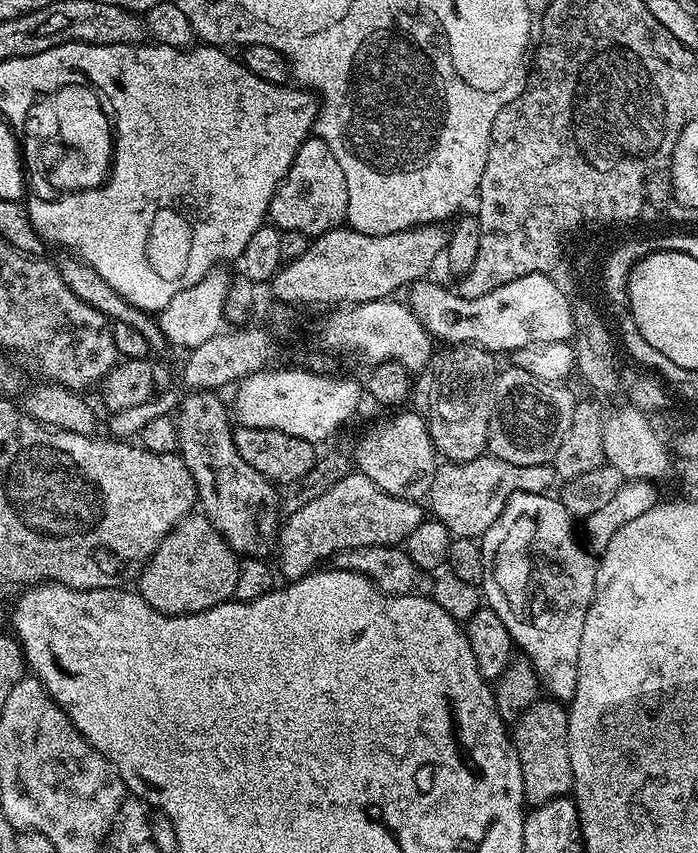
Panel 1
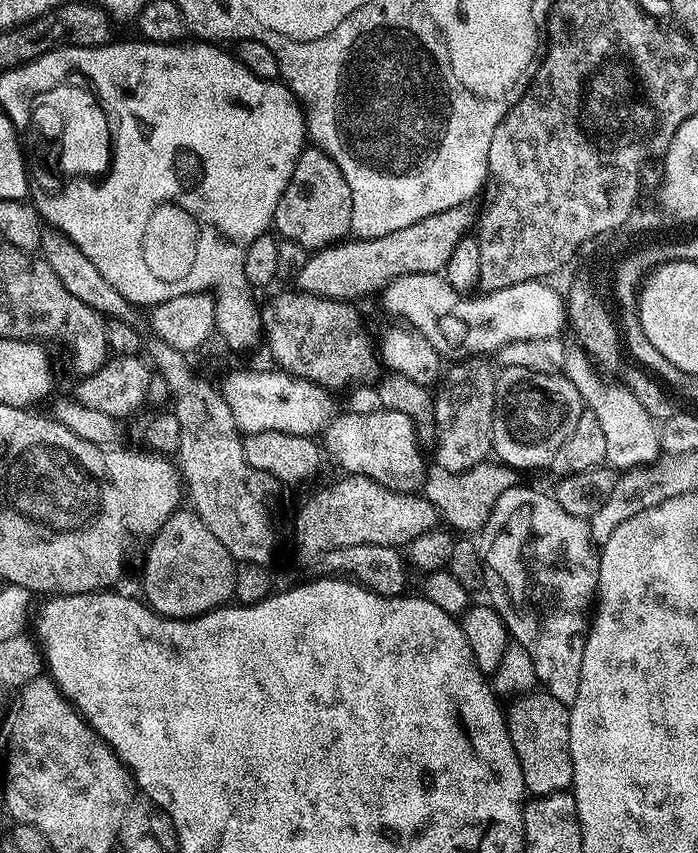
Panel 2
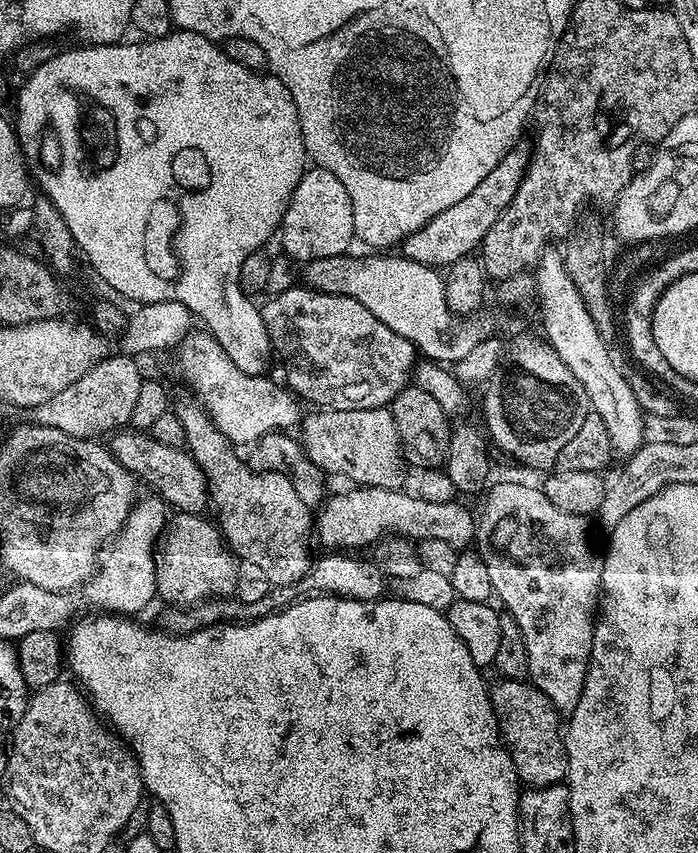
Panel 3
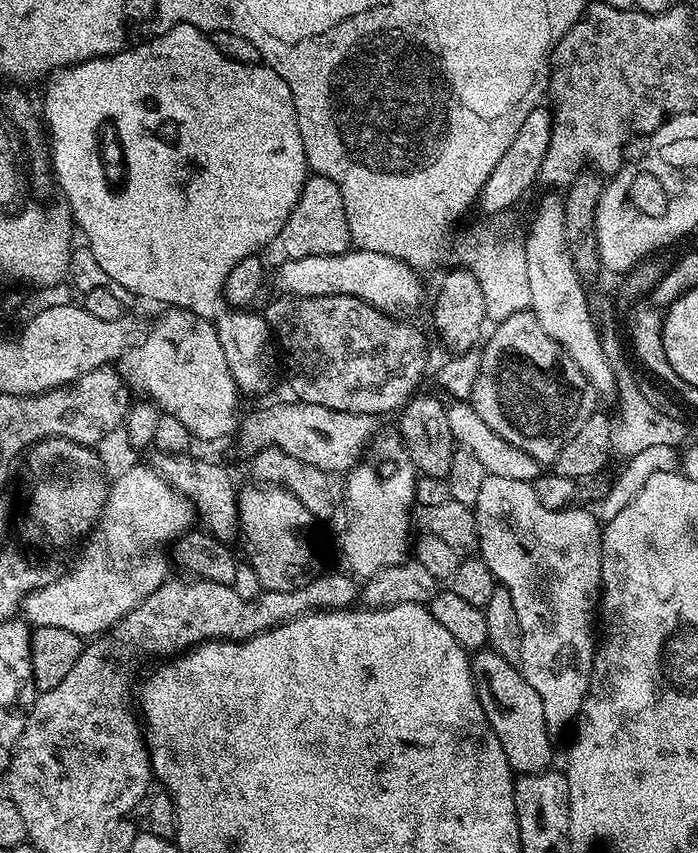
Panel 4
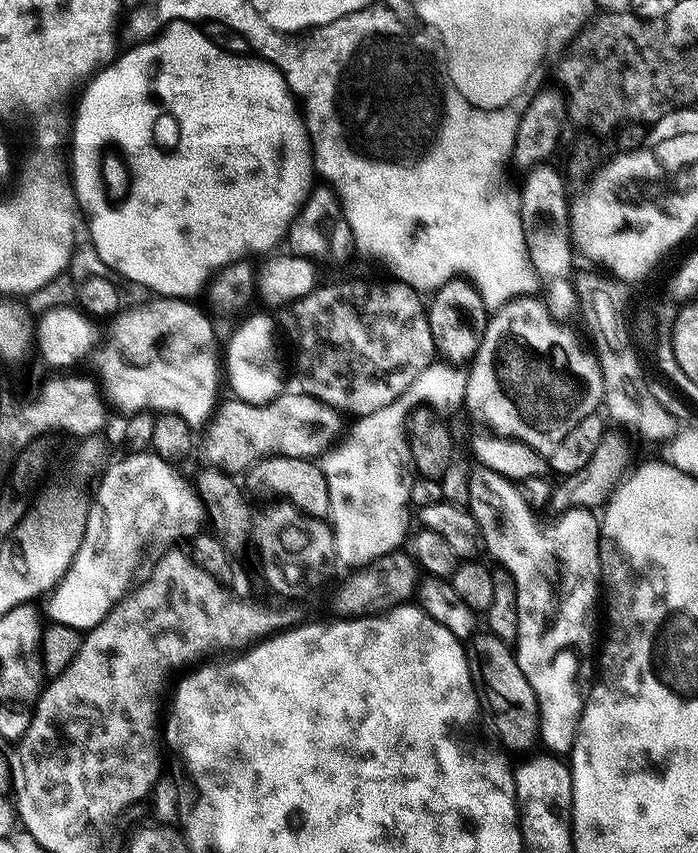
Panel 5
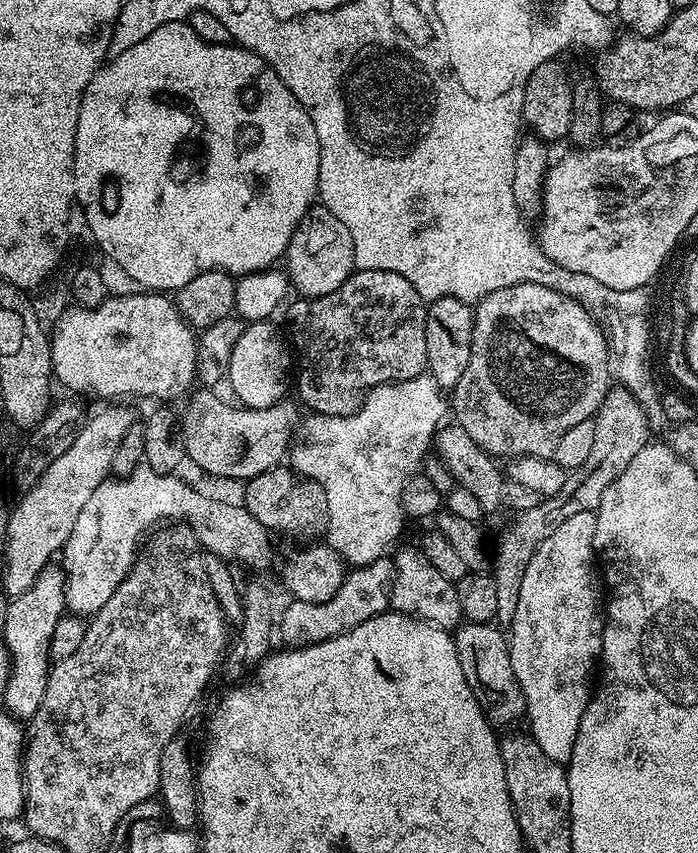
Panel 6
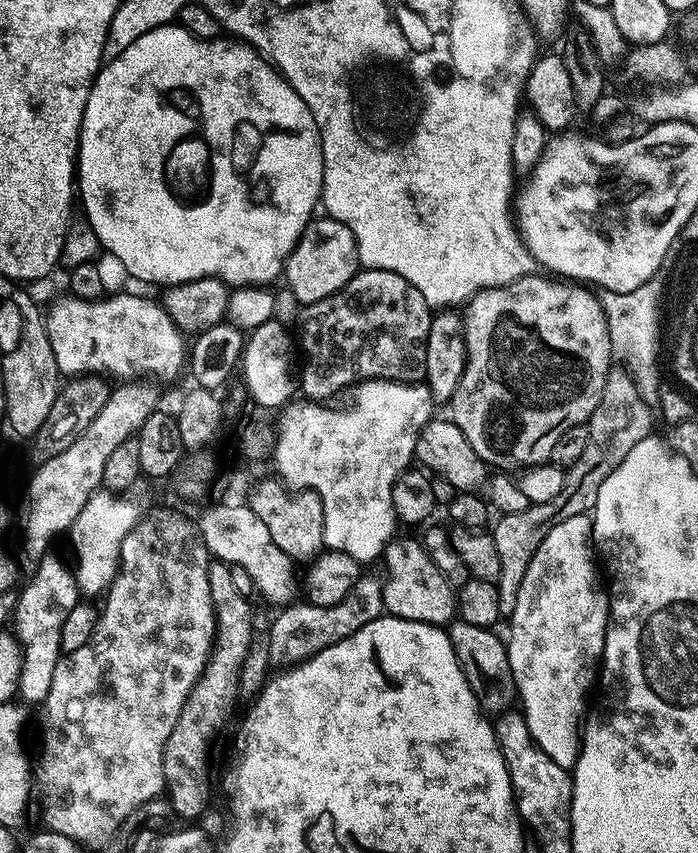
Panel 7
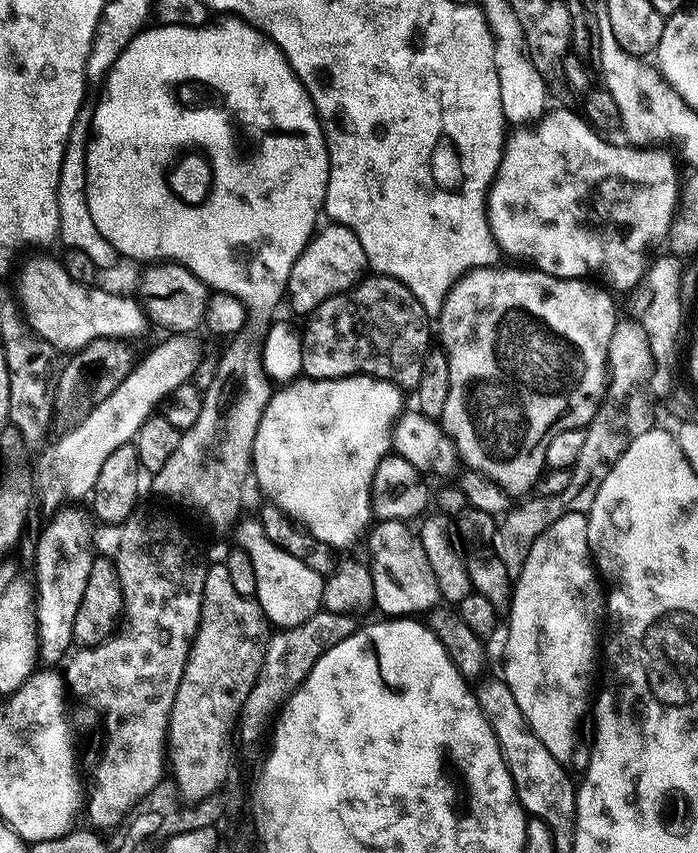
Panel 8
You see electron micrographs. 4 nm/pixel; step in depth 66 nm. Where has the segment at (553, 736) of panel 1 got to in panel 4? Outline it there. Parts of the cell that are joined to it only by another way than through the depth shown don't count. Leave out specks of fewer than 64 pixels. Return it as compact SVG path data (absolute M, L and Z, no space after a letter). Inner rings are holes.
M485 646L471 653L472 677L476 683L476 693L482 702L482 710L498 738L502 742L502 750L509 761L524 766L548 766L552 760L553 737L548 731L546 710L542 710L542 698L526 682L519 667L507 661L502 654L491 646Z

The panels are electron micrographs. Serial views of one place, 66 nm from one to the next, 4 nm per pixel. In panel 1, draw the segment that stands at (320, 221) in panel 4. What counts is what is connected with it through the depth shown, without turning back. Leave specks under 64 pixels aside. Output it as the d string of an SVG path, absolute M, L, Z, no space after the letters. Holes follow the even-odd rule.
M315 134L302 142L286 178L276 188L268 207L271 223L281 233L297 232L315 238L341 227L348 219L348 187L343 164L339 164L326 142Z

